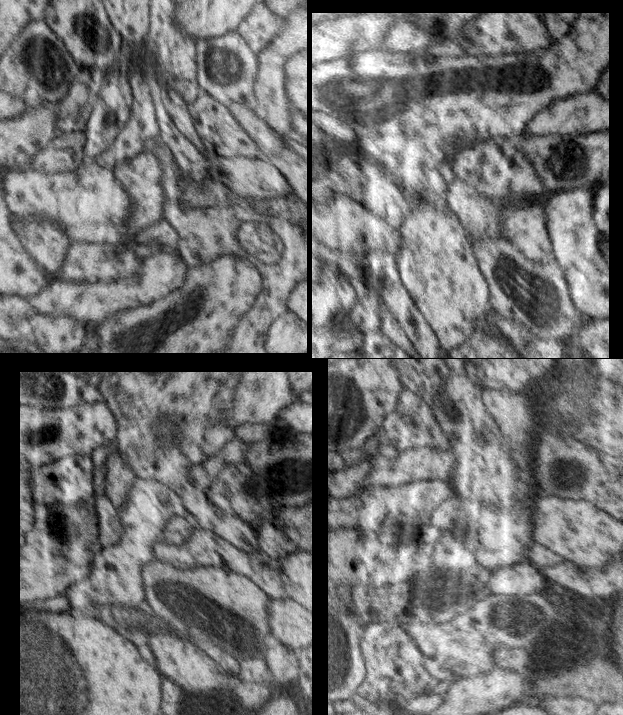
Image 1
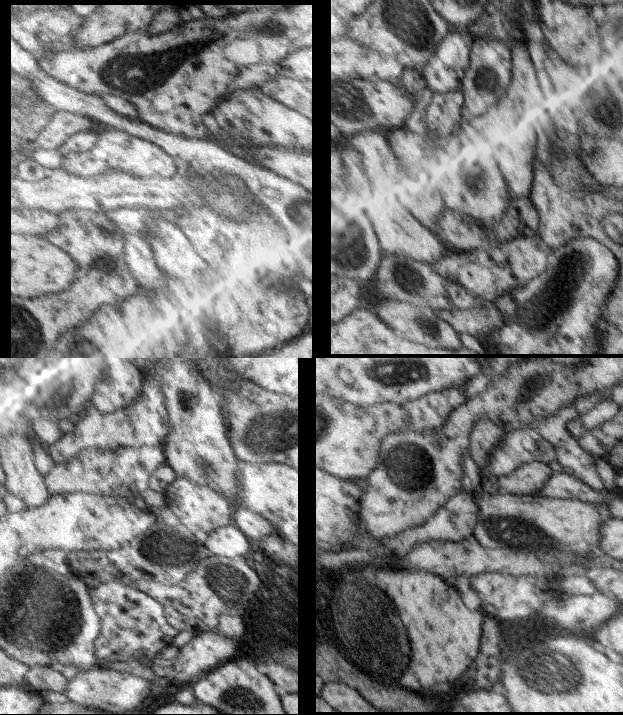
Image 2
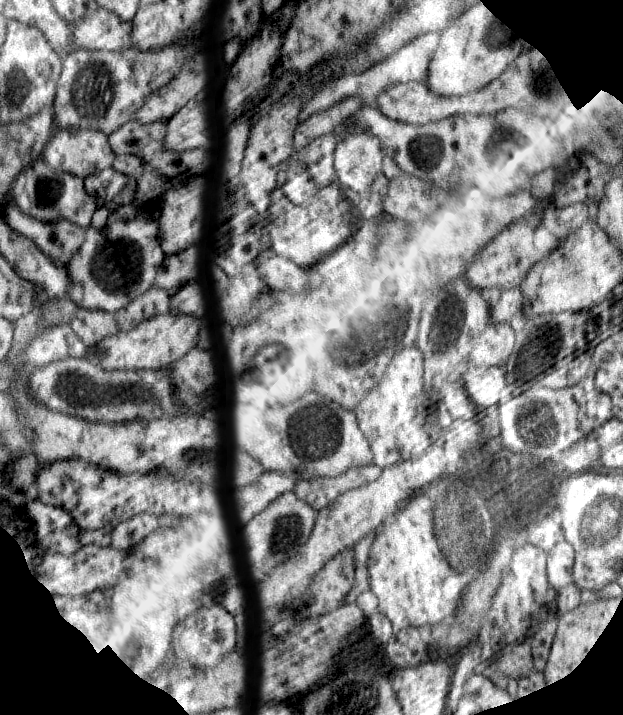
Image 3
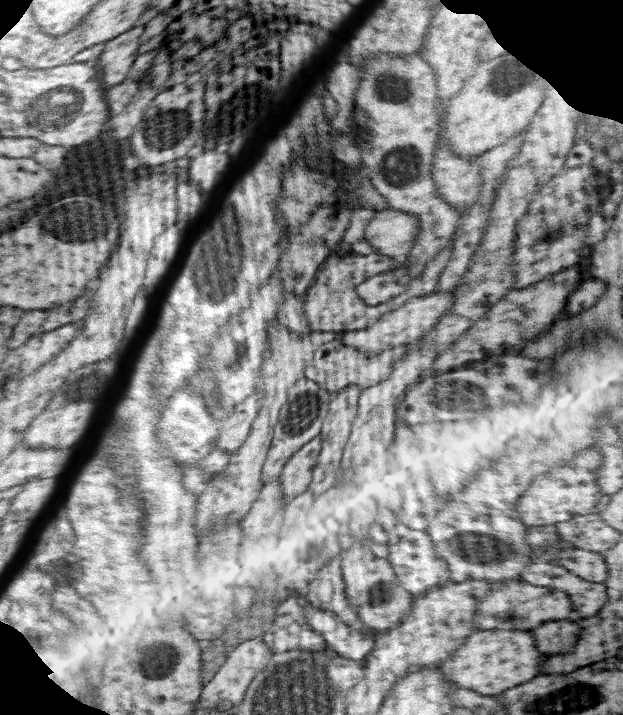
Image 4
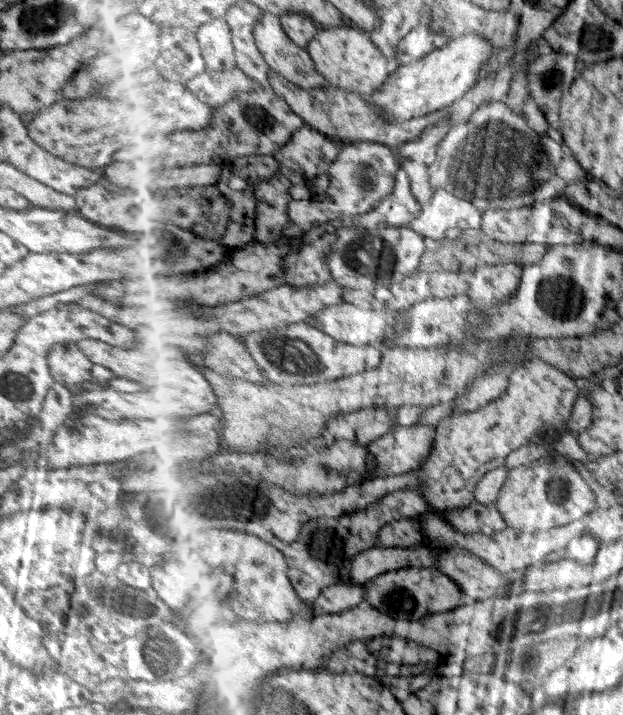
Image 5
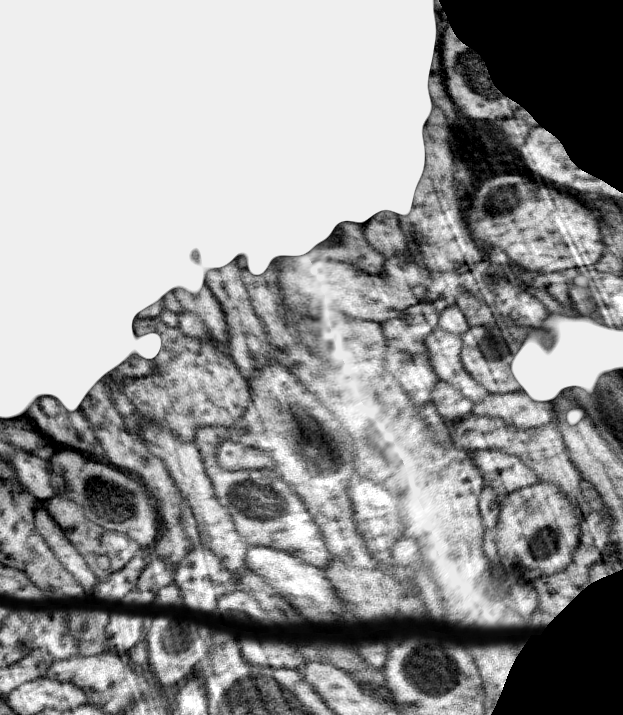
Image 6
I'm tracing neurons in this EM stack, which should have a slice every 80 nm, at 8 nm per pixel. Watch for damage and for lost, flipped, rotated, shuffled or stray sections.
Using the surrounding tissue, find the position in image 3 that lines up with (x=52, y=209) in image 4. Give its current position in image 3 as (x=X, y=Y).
(x=481, y=555)

